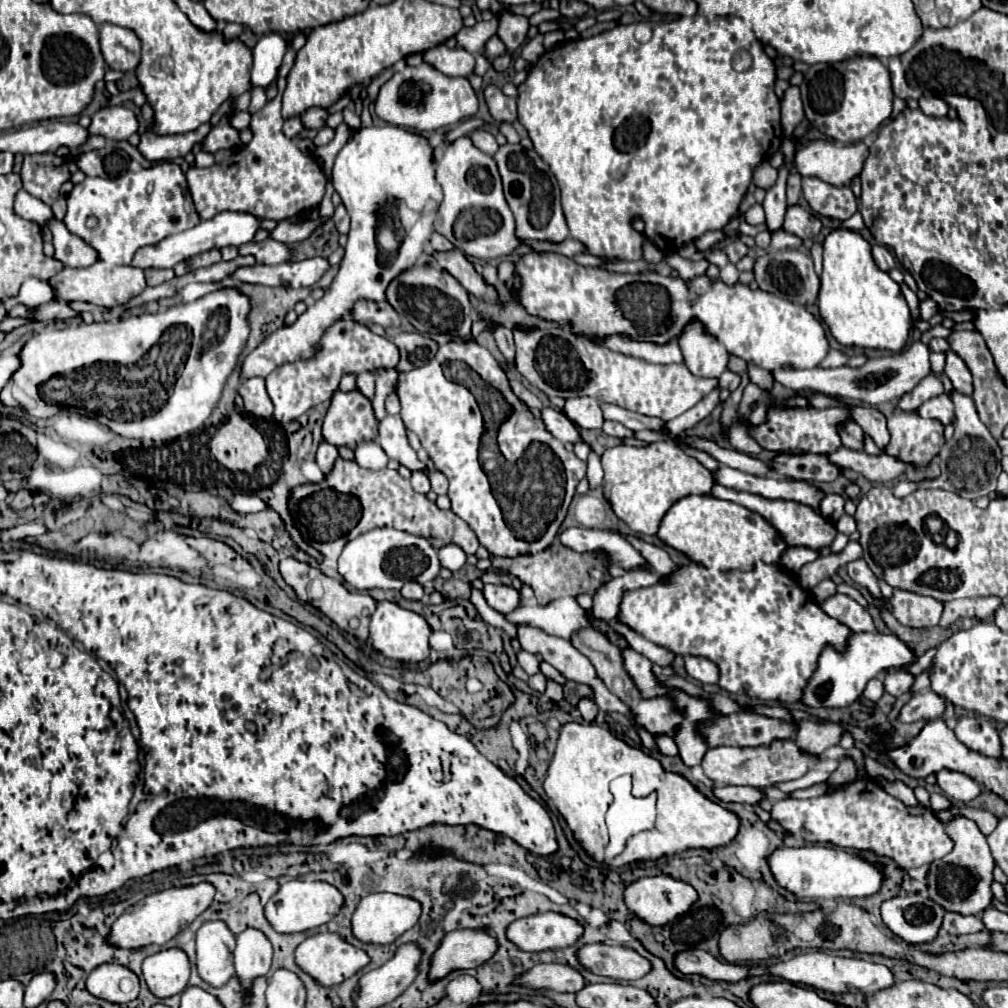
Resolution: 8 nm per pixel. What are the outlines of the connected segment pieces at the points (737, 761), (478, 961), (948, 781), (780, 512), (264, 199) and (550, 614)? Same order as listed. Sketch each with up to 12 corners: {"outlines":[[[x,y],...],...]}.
{"outlines":[[[793,740],[717,746],[703,756],[715,784],[771,788],[807,774]],[[489,928],[445,934],[429,978],[477,968],[497,952]],[[941,770],[937,784],[945,796],[971,802],[981,784],[961,772]],[[715,484],[711,494],[767,518],[789,546],[825,548],[833,522],[813,508]],[[282,94],[253,114],[253,140],[187,170],[201,220],[223,210],[289,220],[325,194],[325,174],[283,134]],[[575,598],[523,604],[507,620],[567,640],[593,626]]]}

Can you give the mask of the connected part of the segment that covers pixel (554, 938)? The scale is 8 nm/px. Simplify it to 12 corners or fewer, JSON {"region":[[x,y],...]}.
{"region":[[559,912],[527,916],[507,928],[525,952],[563,950],[583,926]]}

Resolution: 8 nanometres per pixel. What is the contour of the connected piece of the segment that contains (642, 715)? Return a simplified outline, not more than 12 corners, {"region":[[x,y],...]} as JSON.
{"region":[[669,698],[631,710],[651,734],[673,736],[679,714]]}

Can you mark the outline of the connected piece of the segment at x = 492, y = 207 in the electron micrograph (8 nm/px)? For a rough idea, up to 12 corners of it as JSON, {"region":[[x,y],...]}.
{"region":[[469,136],[445,148],[435,230],[471,258],[519,246],[497,164]]}

